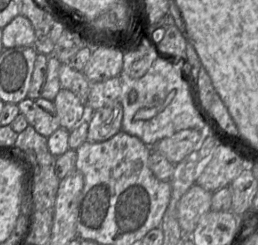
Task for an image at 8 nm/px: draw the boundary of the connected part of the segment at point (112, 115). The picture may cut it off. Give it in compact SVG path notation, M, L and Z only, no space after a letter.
M120 101L95 110L89 122L86 141L103 142L110 139L121 131L122 118L123 107Z

